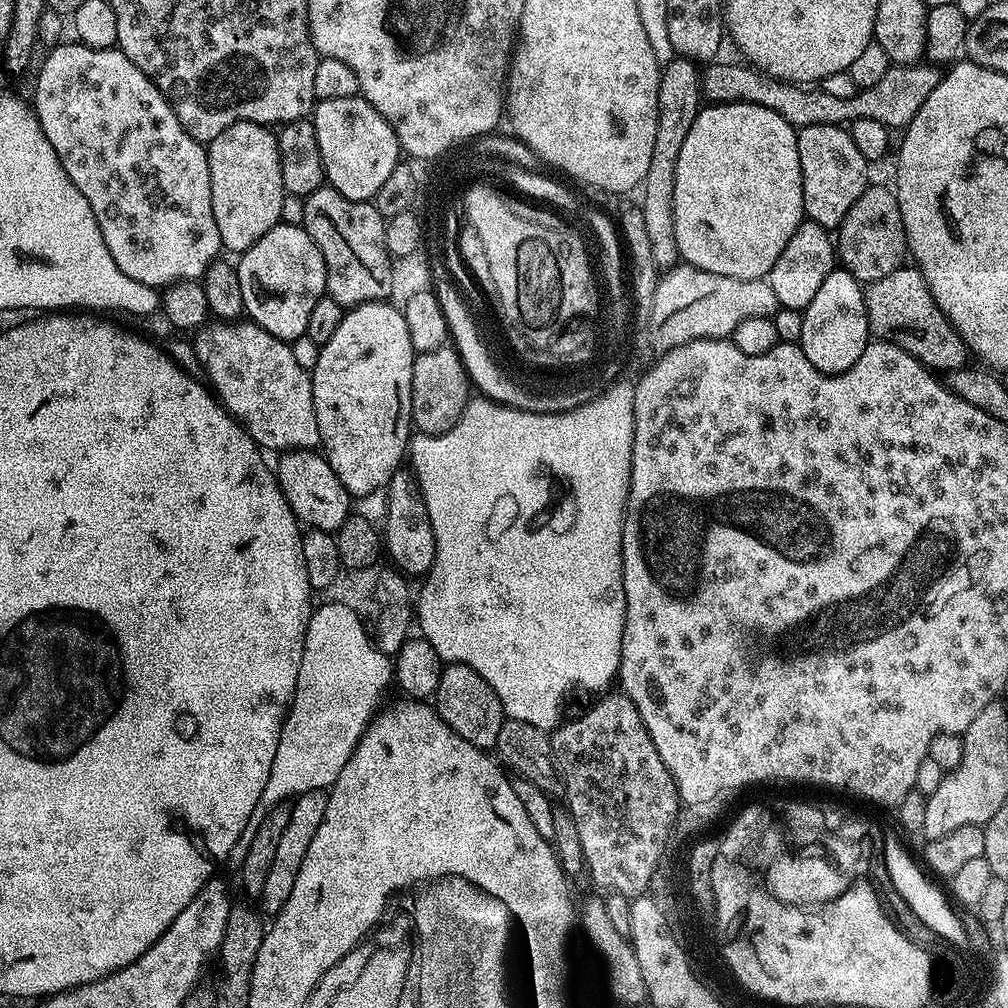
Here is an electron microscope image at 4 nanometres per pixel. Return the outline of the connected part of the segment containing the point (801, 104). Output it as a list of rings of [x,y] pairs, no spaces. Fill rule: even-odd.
[[[712,62],[703,69],[700,77],[700,90],[705,101],[713,104],[737,104],[746,102],[754,106],[766,106],[766,110],[774,110],[778,118],[786,118],[793,128],[799,130],[806,126],[822,126],[823,124],[839,124],[847,126],[858,118],[874,118],[874,122],[882,122],[889,130],[903,130],[922,110],[922,102],[930,98],[934,86],[938,86],[941,69],[928,62],[919,64],[897,64],[890,66],[886,74],[882,74],[874,86],[859,89],[854,98],[839,99],[826,94],[821,86],[805,86],[791,84],[768,76],[760,69],[747,63],[720,64]],[[929,64],[929,65],[928,65]],[[708,68],[708,69],[707,69]]]

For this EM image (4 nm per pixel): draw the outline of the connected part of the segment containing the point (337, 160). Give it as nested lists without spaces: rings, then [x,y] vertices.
[[[361,95],[321,100],[313,107],[310,119],[314,134],[318,134],[325,181],[346,198],[371,201],[390,170],[402,160],[392,125]]]

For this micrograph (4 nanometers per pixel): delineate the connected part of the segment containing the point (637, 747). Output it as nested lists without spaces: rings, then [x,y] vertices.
[[[623,694],[604,696],[585,716],[578,717],[573,724],[567,724],[567,722],[561,723],[551,733],[550,739],[552,742],[552,758],[556,762],[556,770],[559,779],[562,781],[562,792],[564,788],[562,800],[563,803],[568,805],[570,814],[574,818],[574,826],[578,826],[578,838],[582,842],[582,854],[584,855],[585,865],[590,870],[592,867],[593,874],[608,887],[608,890],[629,898],[645,895],[649,891],[649,884],[652,883],[652,877],[661,867],[659,864],[660,859],[664,856],[664,843],[667,842],[668,835],[673,835],[674,829],[677,827],[677,816],[682,809],[682,801],[680,799],[680,790],[676,787],[670,770],[666,768],[666,762],[662,762],[662,758],[658,754],[658,746],[654,746],[654,742],[646,730],[646,726],[642,720],[642,714],[638,712],[629,696]]]

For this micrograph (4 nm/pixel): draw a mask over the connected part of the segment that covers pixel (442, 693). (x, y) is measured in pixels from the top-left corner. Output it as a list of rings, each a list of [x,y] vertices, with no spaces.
[[[445,663],[442,674],[438,678],[434,707],[442,722],[446,722],[446,726],[450,726],[454,734],[458,734],[478,749],[495,749],[498,730],[502,730],[506,719],[504,707],[498,694],[490,690],[486,678],[482,678],[478,670],[470,670],[470,666],[465,664]]]

